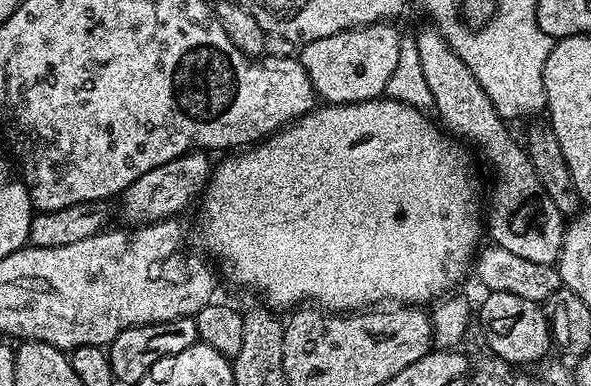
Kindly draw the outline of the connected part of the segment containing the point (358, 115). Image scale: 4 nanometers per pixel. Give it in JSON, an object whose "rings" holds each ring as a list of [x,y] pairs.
{"rings":[[[387,97],[361,103],[320,105],[263,141],[239,153],[229,154],[224,157],[229,159],[224,159],[221,163],[217,162],[213,166],[212,176],[208,178],[208,186],[202,192],[204,204],[200,207],[200,243],[205,247],[203,250],[218,264],[219,274],[223,278],[225,275],[230,282],[261,295],[265,299],[261,300],[272,309],[292,309],[297,305],[312,304],[333,313],[355,313],[383,304],[380,303],[383,299],[392,299],[388,301],[396,305],[432,305],[447,296],[453,290],[451,287],[467,271],[469,274],[470,264],[481,246],[482,199],[481,196],[480,199],[476,196],[476,175],[468,168],[467,153],[458,144],[451,143],[456,141],[449,138],[435,122],[428,123],[424,115],[427,114],[421,108]]]}

